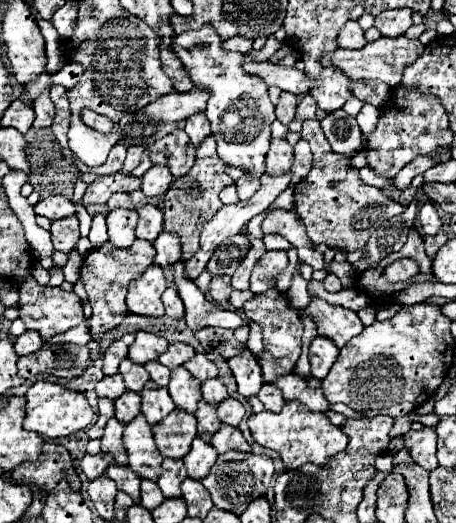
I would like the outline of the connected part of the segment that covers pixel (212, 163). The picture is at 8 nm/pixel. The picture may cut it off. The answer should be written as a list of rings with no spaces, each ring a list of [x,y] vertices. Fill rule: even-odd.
[[[210,136],[200,144],[196,152],[196,162],[190,172],[186,176],[176,178],[172,188],[164,196],[164,230],[180,238],[182,260],[194,256],[194,252],[198,250],[198,236],[204,224],[210,220],[210,216],[214,216],[214,212],[218,212],[218,208],[222,208],[222,202],[218,198],[220,190],[234,184],[234,180],[224,172],[224,168],[226,164],[216,154],[216,140],[214,136]]]

